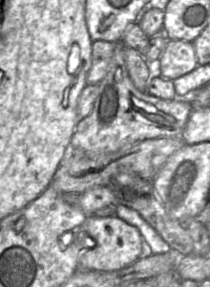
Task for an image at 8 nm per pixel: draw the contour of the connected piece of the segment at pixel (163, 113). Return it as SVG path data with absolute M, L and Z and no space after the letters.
M116 44L107 74L98 83L99 94L91 113L80 119L71 139L71 146L81 148L85 152L110 153L145 139L161 137L181 137L184 127L192 112L192 107L184 98L164 100L138 90L131 80L124 60L122 44Z

